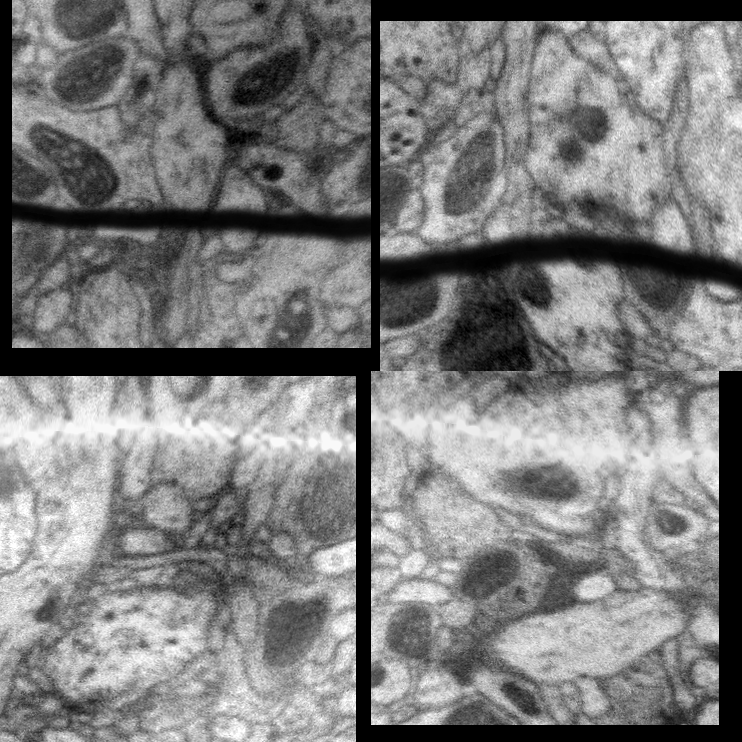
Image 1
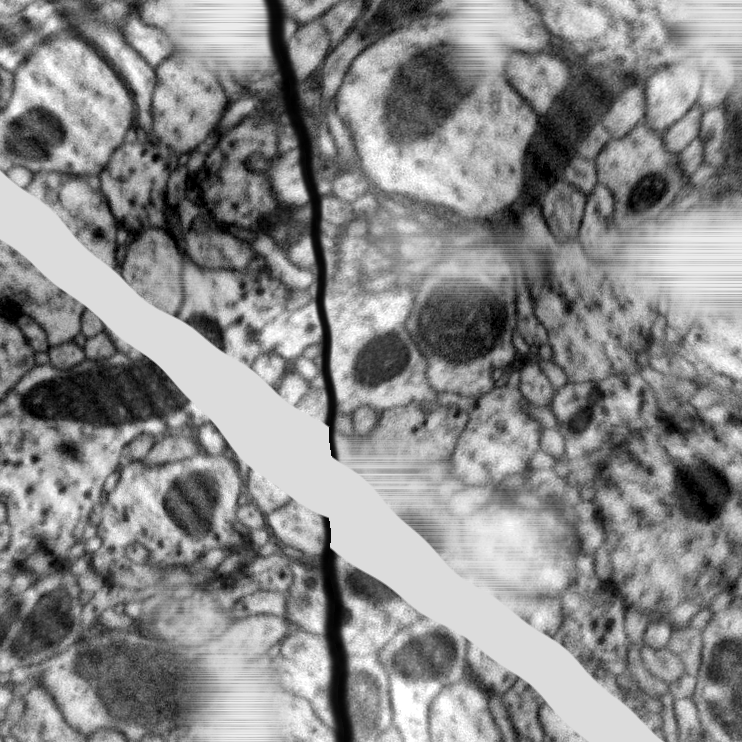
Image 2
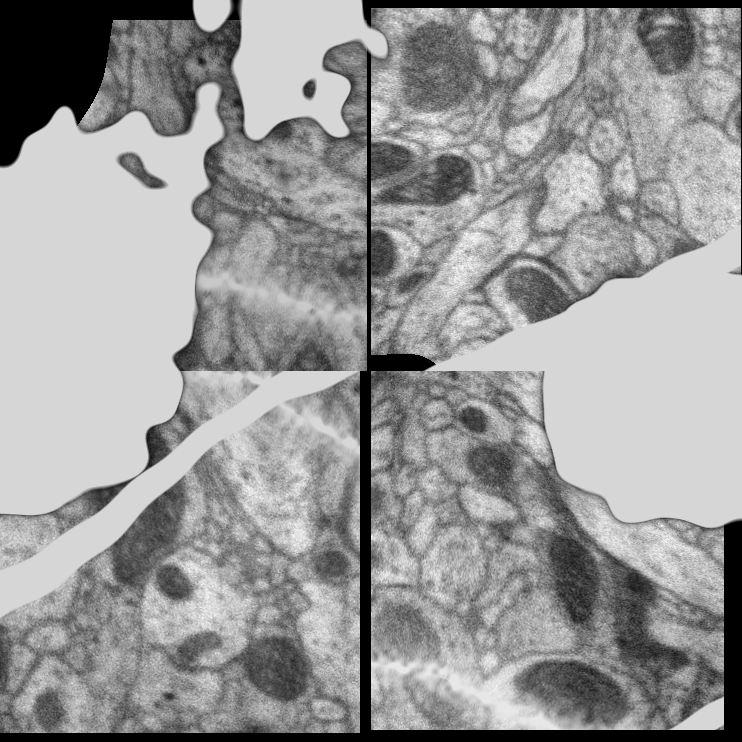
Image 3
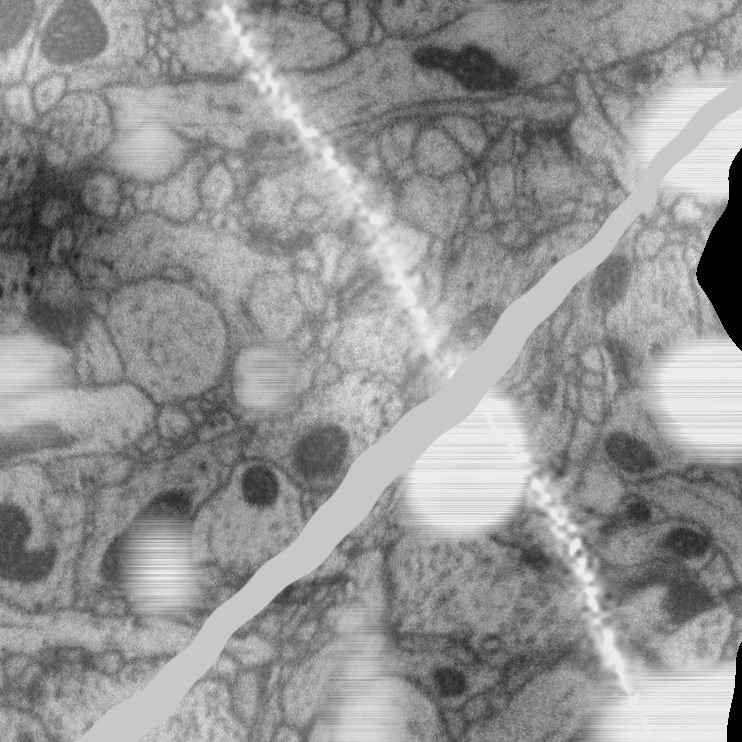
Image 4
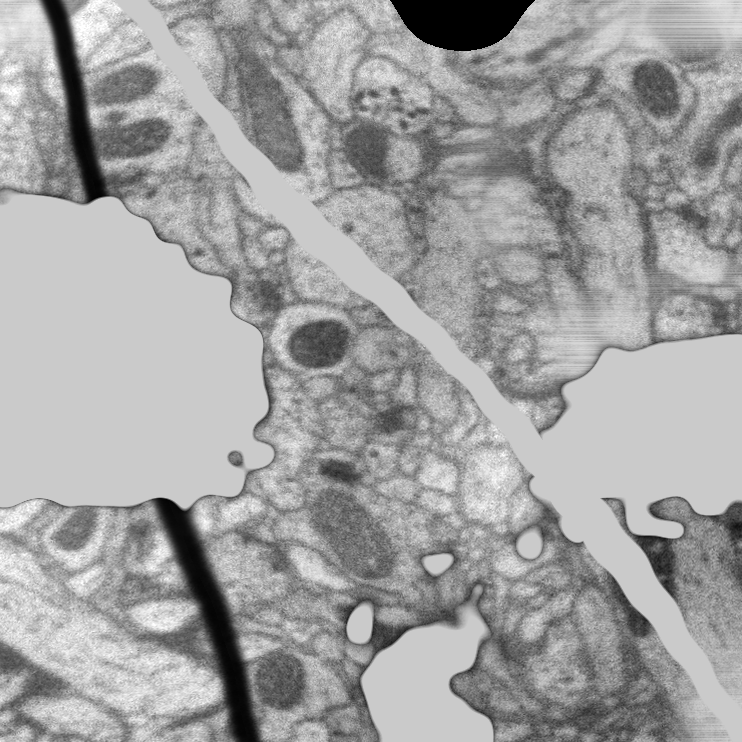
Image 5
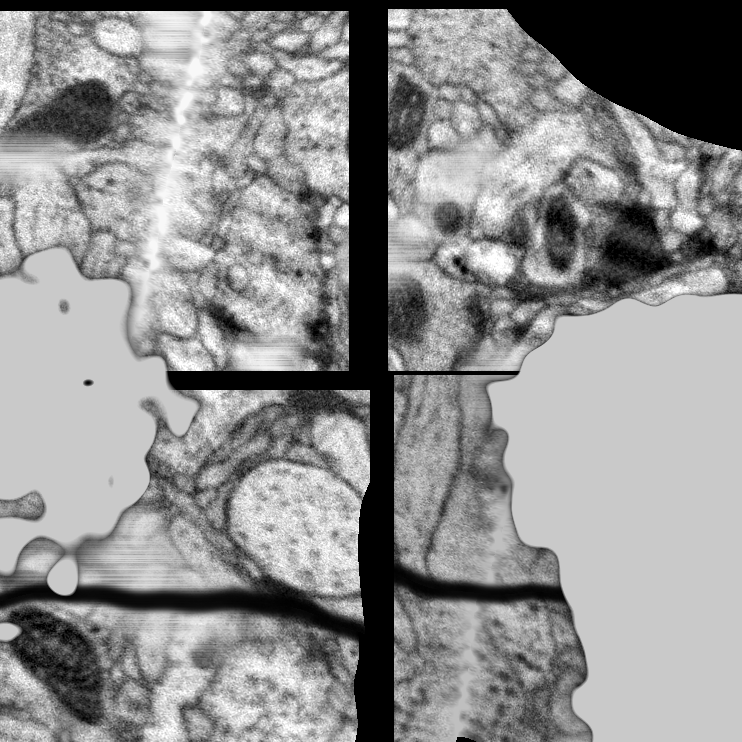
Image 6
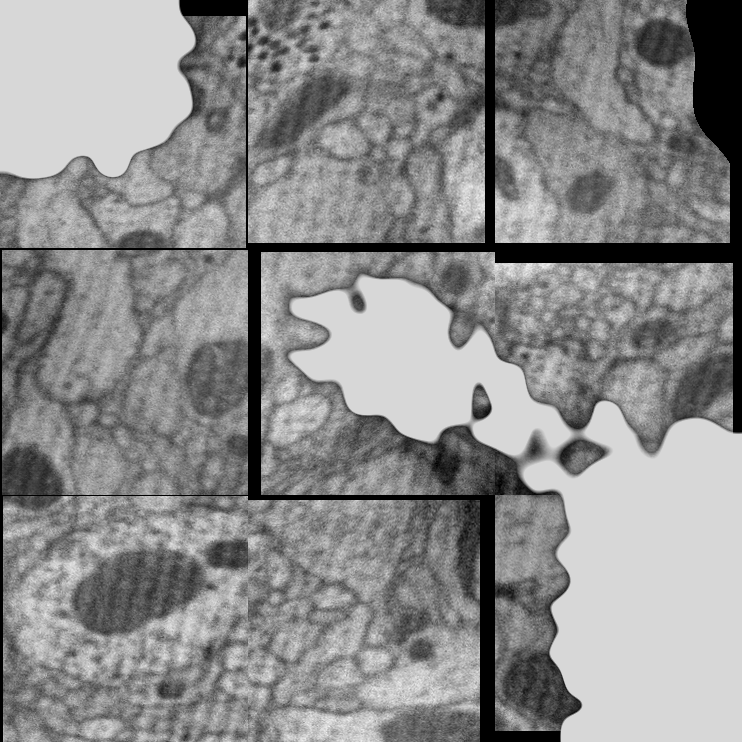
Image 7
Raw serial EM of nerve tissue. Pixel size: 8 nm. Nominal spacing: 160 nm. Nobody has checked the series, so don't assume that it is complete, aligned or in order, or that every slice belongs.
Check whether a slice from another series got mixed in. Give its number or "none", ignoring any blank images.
2

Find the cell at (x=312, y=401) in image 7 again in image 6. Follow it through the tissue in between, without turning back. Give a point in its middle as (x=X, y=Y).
(x=191, y=359)

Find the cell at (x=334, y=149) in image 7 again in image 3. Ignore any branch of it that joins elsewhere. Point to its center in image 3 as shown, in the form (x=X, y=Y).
(x=52, y=637)

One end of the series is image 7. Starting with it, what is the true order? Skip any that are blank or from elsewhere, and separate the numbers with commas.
7, 3, 1, 5, 4, 6

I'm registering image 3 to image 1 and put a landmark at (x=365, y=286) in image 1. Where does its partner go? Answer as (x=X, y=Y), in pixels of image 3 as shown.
(x=725, y=96)

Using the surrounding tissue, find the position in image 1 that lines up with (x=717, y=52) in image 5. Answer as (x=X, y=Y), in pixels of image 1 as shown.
(x=64, y=91)

